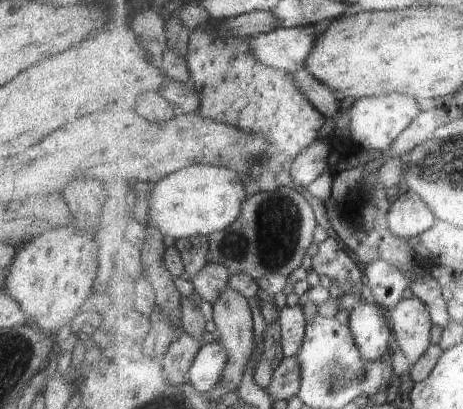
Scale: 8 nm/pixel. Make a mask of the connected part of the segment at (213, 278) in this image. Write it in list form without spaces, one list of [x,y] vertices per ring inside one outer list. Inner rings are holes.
[[[209,263],[192,281],[202,299],[214,306],[219,301],[219,297],[225,293],[225,289],[229,287],[231,278],[232,273],[225,265]]]

